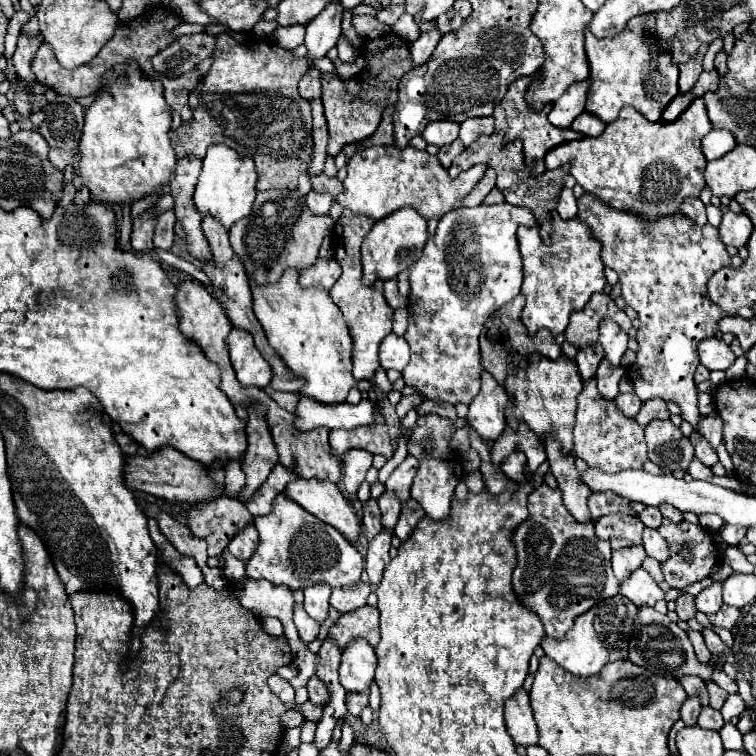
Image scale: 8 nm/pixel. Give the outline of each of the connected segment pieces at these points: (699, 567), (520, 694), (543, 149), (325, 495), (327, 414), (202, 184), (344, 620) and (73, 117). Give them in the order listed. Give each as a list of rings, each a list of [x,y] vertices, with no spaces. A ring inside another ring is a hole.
[[[664,520],[662,526],[658,528],[658,532],[668,542],[668,548],[670,548],[670,558],[666,562],[662,562],[662,574],[664,574],[664,580],[670,584],[670,588],[682,590],[702,578],[710,576],[712,566],[718,564],[718,554],[714,550],[714,540],[712,540],[710,532],[706,532],[698,524],[690,524],[690,522],[674,524],[670,520]]]
[[[520,688],[514,696],[510,696],[504,704],[504,718],[506,728],[512,740],[520,746],[534,746],[538,744],[538,732],[530,708],[530,698],[524,688]]]
[[[526,76],[526,78],[520,78],[516,82],[510,84],[504,100],[496,106],[496,112],[494,112],[494,120],[496,120],[496,132],[504,132],[504,142],[512,142],[516,138],[522,138],[524,140],[524,160],[526,164],[530,166],[532,170],[532,176],[540,176],[546,166],[544,166],[544,156],[548,150],[564,144],[564,142],[570,142],[570,140],[580,140],[584,138],[580,132],[574,132],[572,128],[556,128],[548,122],[548,112],[550,112],[552,105],[546,104],[540,112],[534,112],[526,100],[524,100],[524,94],[528,90],[528,84],[532,82],[534,76]]]
[[[298,478],[286,486],[286,496],[300,504],[306,512],[320,518],[322,522],[338,528],[350,544],[354,544],[360,536],[360,516],[352,508],[352,504],[342,496],[336,484],[324,484],[320,480],[304,480]]]
[[[300,396],[300,402],[294,412],[294,422],[296,430],[300,432],[310,432],[312,428],[326,426],[330,430],[334,428],[358,428],[372,424],[376,416],[374,404],[370,400],[362,400],[360,404],[320,404],[318,400],[312,400],[308,396]]]
[[[212,144],[202,160],[202,174],[196,184],[194,202],[200,214],[210,214],[220,220],[226,228],[230,228],[240,218],[248,216],[256,198],[256,166],[250,158],[240,156],[232,148],[224,144]]]
[[[364,606],[342,614],[340,620],[330,628],[330,634],[336,640],[336,644],[348,644],[352,638],[364,636],[372,646],[376,646],[380,640],[378,610],[372,606]]]
[[[58,96],[56,102],[48,102],[44,110],[46,118],[38,132],[50,144],[50,160],[58,170],[66,164],[78,162],[78,138],[84,124],[84,108],[70,96]]]

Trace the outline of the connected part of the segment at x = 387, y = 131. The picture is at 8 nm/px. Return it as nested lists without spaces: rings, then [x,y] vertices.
[[[388,106],[388,108],[382,112],[380,126],[378,126],[378,128],[376,128],[376,132],[366,140],[366,144],[364,144],[364,146],[376,146],[376,144],[390,146],[390,144],[394,144],[392,114],[394,114],[394,106]]]

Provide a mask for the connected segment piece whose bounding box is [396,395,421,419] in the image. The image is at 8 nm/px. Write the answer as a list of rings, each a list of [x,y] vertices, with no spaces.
[[[403,396],[396,405],[396,414],[402,419],[411,409],[417,408],[420,404],[419,396]]]

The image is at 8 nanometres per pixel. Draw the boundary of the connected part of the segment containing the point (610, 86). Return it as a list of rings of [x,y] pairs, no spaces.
[[[642,14],[628,22],[624,32],[612,38],[596,38],[586,30],[586,54],[590,64],[592,88],[588,90],[586,110],[596,114],[604,122],[614,122],[622,106],[634,106],[648,120],[658,122],[668,102],[678,94],[678,66],[660,52],[656,64],[652,64],[652,50],[646,36],[654,32],[654,14]]]

